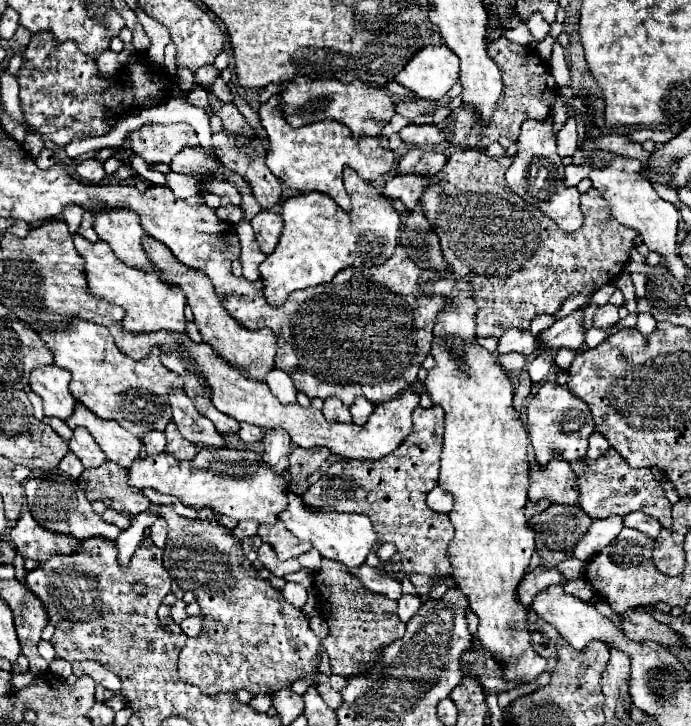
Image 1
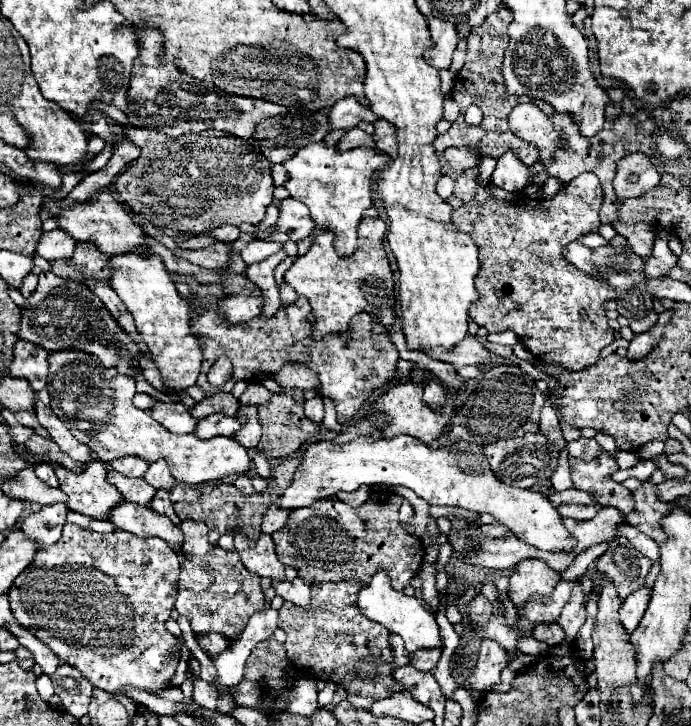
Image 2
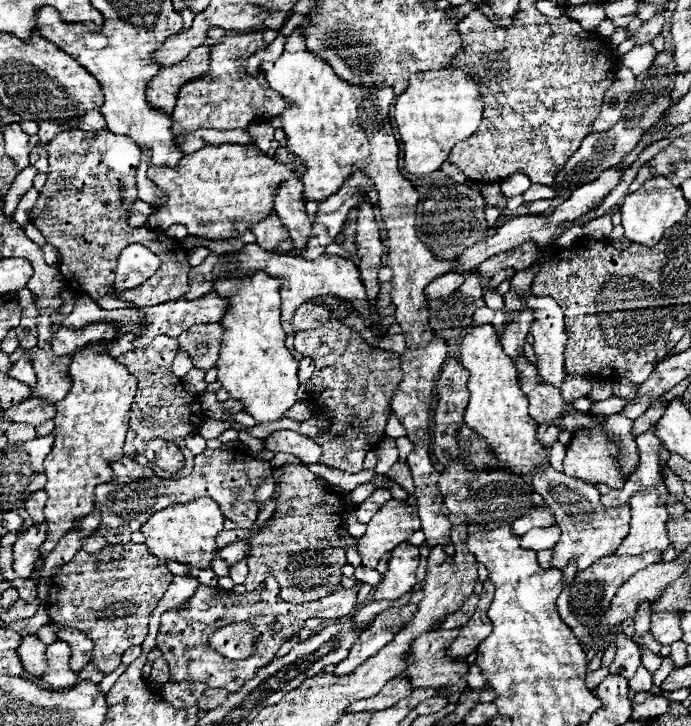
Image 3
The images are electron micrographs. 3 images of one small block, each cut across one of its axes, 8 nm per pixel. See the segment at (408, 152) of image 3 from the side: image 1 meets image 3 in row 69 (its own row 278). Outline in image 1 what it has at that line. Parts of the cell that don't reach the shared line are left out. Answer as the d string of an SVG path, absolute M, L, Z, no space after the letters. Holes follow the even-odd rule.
M420 206L408 214L400 232L400 244L404 244L408 256L420 268L436 268L442 274L438 282L422 284L422 292L452 300L450 308L440 312L436 320L432 340L436 366L426 376L428 394L446 412L438 484L454 494L454 508L448 514L456 530L448 546L454 568L452 578L480 618L476 632L480 644L500 662L504 680L516 682L520 688L534 682L546 670L546 658L538 656L532 648L528 608L516 594L536 548L536 532L524 516L528 502L528 478L524 476L524 468L528 466L528 434L512 406L514 386L510 378L498 358L474 340L476 304L472 300L472 288L468 288L466 280L452 278L448 266L444 266L438 236L432 232Z

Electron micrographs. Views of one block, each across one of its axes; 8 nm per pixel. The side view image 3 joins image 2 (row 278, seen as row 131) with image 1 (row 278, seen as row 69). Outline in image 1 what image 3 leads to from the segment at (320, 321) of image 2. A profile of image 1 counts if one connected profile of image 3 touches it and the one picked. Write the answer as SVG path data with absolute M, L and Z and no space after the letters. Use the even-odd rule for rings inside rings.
M344 168L346 172L346 190L352 200L352 210L342 210L330 196L324 196L320 192L300 192L296 196L290 196L282 200L280 204L280 216L284 220L284 228L280 234L280 242L272 254L266 256L266 260L260 264L260 278L264 280L264 296L272 306L280 306L286 302L286 298L300 288L324 284L336 276L342 268L348 266L376 266L388 260L392 256L396 244L398 244L398 232L400 232L400 216L394 210L392 202L382 196L370 182L364 182L352 168Z

